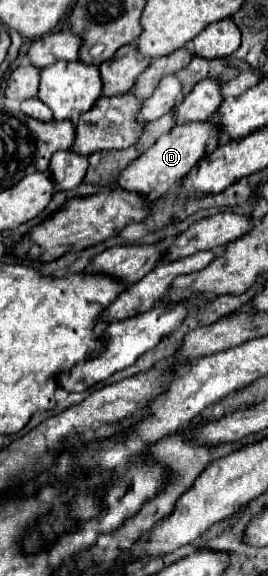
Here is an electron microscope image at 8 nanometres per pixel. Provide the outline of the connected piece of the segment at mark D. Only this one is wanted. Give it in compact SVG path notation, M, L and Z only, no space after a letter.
M190 121L176 125L170 133L162 135L148 151L144 151L136 163L130 163L126 171L122 171L118 183L128 191L144 193L150 199L160 199L168 193L168 189L184 179L206 155L210 155L218 143L218 123L214 121Z

